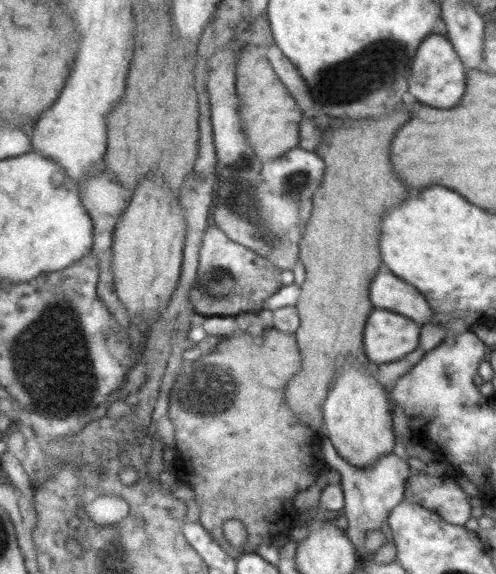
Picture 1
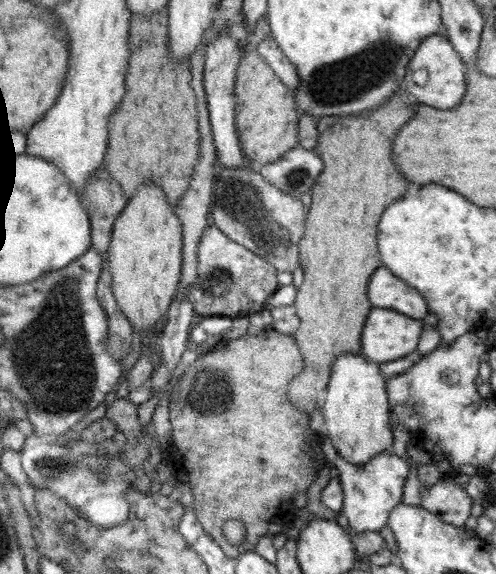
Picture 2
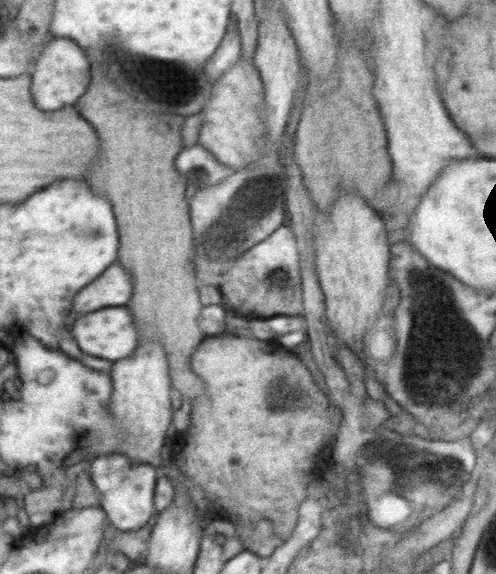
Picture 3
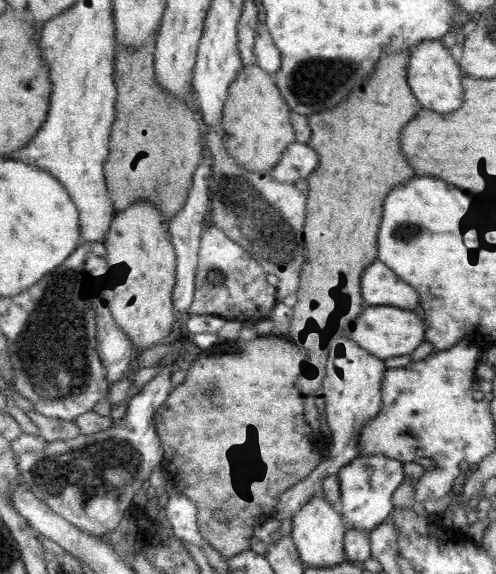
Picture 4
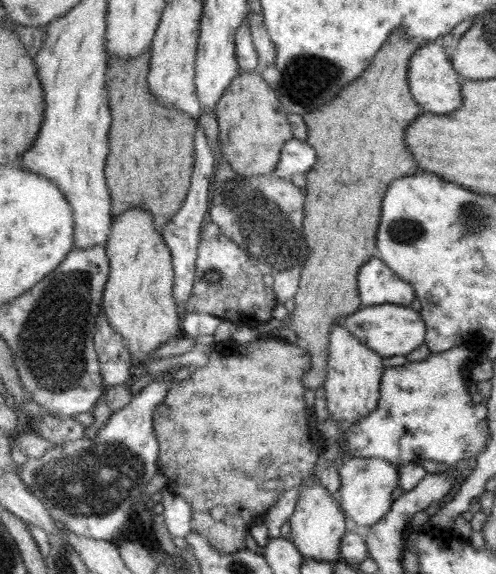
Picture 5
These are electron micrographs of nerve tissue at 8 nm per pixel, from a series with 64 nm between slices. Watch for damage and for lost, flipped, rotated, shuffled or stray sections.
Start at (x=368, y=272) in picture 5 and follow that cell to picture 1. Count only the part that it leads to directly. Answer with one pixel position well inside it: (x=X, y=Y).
(x=389, y=293)

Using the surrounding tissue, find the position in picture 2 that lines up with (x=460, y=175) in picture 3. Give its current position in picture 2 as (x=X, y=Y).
(x=35, y=175)

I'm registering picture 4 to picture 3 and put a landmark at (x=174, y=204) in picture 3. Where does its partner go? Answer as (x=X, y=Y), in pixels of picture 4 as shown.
(x=321, y=204)

